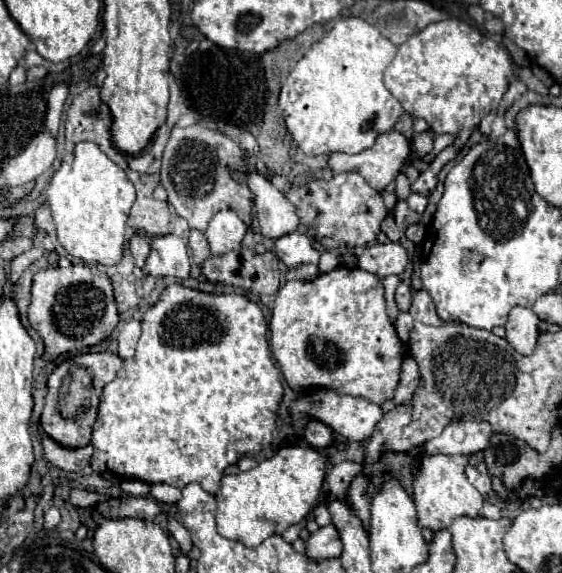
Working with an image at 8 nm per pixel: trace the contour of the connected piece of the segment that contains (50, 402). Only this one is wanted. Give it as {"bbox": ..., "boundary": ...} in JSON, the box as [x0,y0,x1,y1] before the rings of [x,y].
{"bbox":[41,362,97,448],"boundary":[[[69,362],[61,364],[47,382],[47,396],[45,396],[45,406],[41,412],[41,428],[43,432],[53,438],[57,444],[63,448],[83,448],[91,444],[93,436],[93,424],[97,422],[97,408],[89,410],[87,414],[79,416],[77,420],[63,420],[57,412],[57,390],[61,386],[61,378],[69,370]]]}

